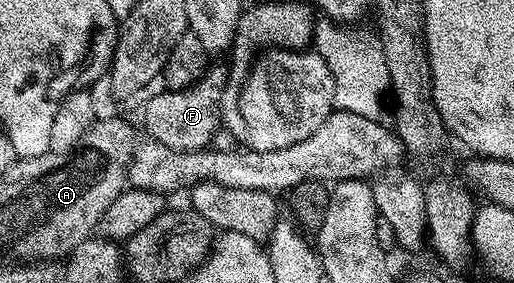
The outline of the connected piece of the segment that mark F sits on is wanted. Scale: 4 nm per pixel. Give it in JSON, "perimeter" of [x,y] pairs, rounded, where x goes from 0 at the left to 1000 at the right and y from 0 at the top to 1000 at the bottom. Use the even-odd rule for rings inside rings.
{"perimeter":[[[440,230],[418,233],[397,258],[387,286],[374,304],[364,304],[356,318],[319,314],[317,332],[302,332],[278,375],[278,445],[288,459],[292,498],[309,502],[321,523],[350,537],[370,537],[375,530],[399,530],[412,512],[418,470],[430,459],[430,339],[432,318],[440,304],[444,237]]]}

